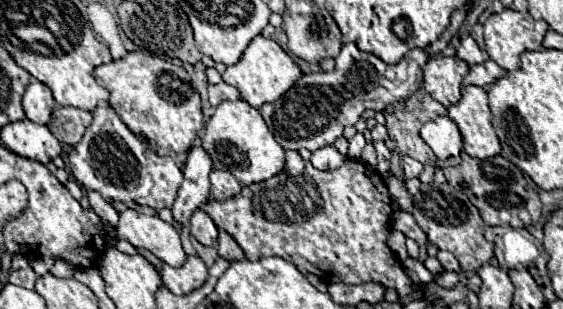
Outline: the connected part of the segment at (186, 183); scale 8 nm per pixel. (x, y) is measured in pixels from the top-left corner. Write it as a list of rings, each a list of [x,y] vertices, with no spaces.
[[[195,144],[189,150],[187,162],[183,166],[183,184],[177,190],[177,198],[173,204],[173,218],[181,224],[189,222],[191,214],[209,200],[209,172],[211,172],[213,160],[207,154],[207,150],[201,144]]]

